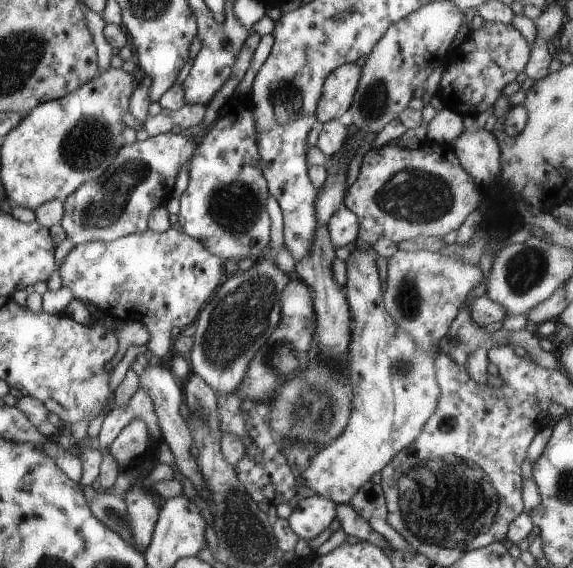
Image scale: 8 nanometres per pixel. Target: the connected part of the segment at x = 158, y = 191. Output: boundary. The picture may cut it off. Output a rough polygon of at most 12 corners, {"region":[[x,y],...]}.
{"region":[[249,34],[197,125],[123,143],[97,181],[64,199],[75,246],[148,228],[171,199],[193,137],[235,94]]}

